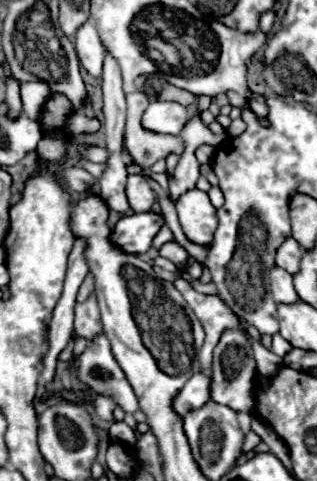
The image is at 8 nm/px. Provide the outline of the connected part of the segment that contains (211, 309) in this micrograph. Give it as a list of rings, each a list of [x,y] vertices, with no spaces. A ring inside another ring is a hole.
[[[176,278],[176,280],[172,280],[172,284],[186,298],[188,306],[194,310],[196,318],[200,320],[200,324],[206,332],[206,340],[204,340],[204,346],[198,354],[198,360],[200,360],[202,368],[210,368],[212,366],[212,352],[214,352],[220,336],[224,334],[224,330],[240,330],[240,320],[226,306],[226,302],[220,296],[196,292],[186,278]]]

